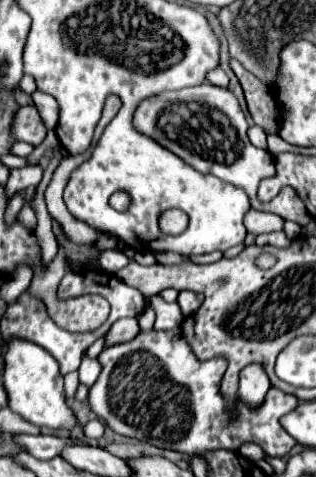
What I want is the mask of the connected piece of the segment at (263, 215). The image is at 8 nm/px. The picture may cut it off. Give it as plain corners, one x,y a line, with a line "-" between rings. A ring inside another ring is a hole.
250,208
244,216
244,226
250,234
258,236
258,234
266,234
266,232
272,232
272,230
280,230
280,216
272,216
270,212
256,212
254,208

